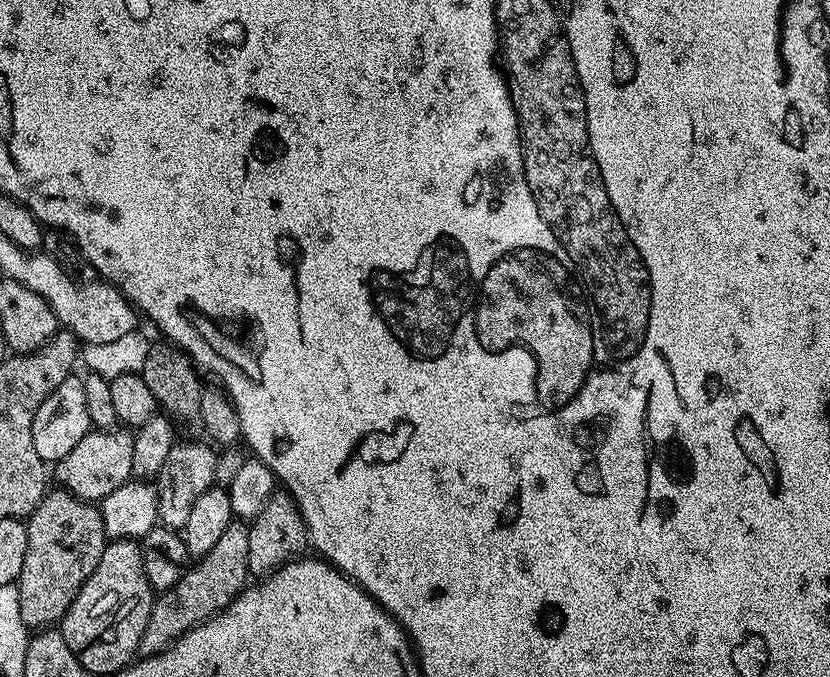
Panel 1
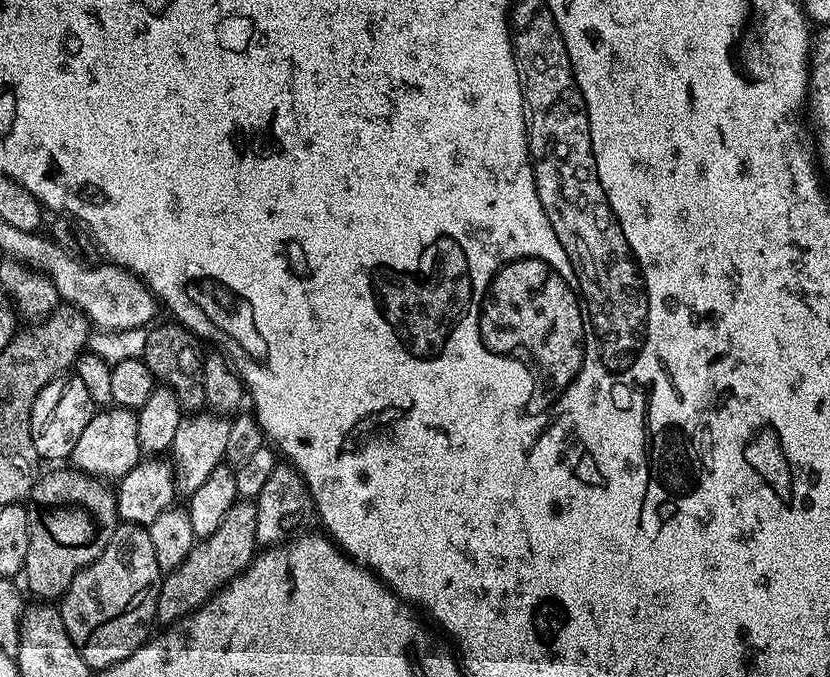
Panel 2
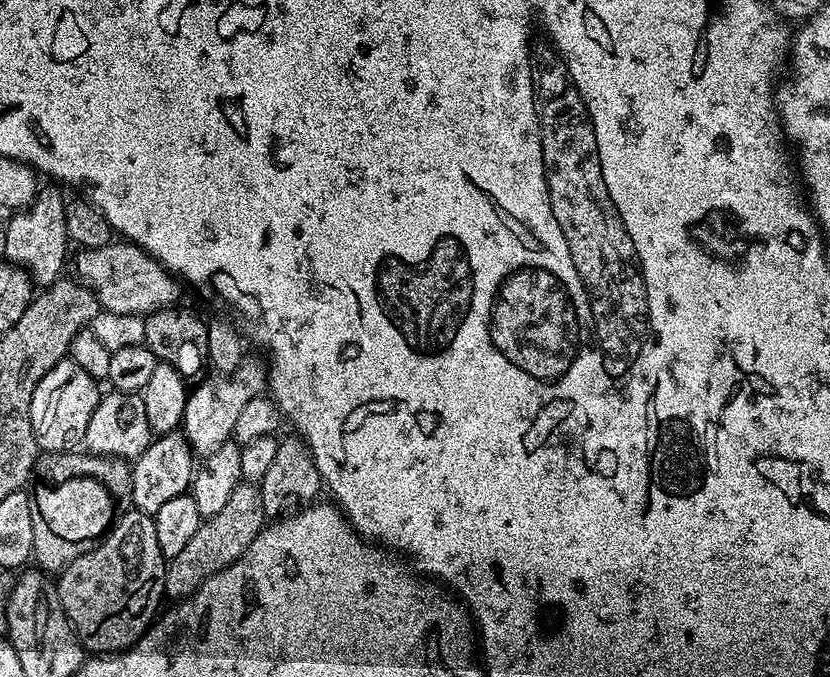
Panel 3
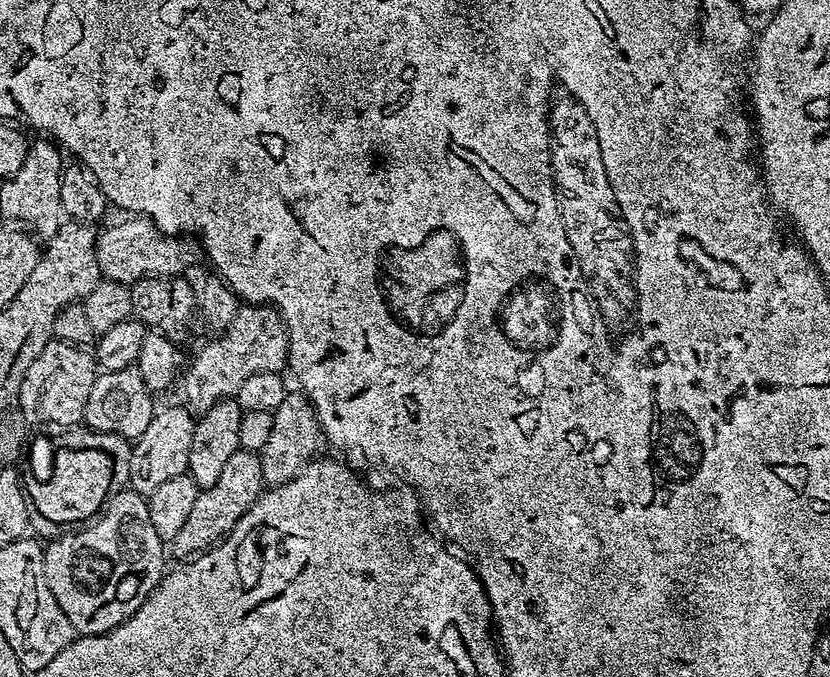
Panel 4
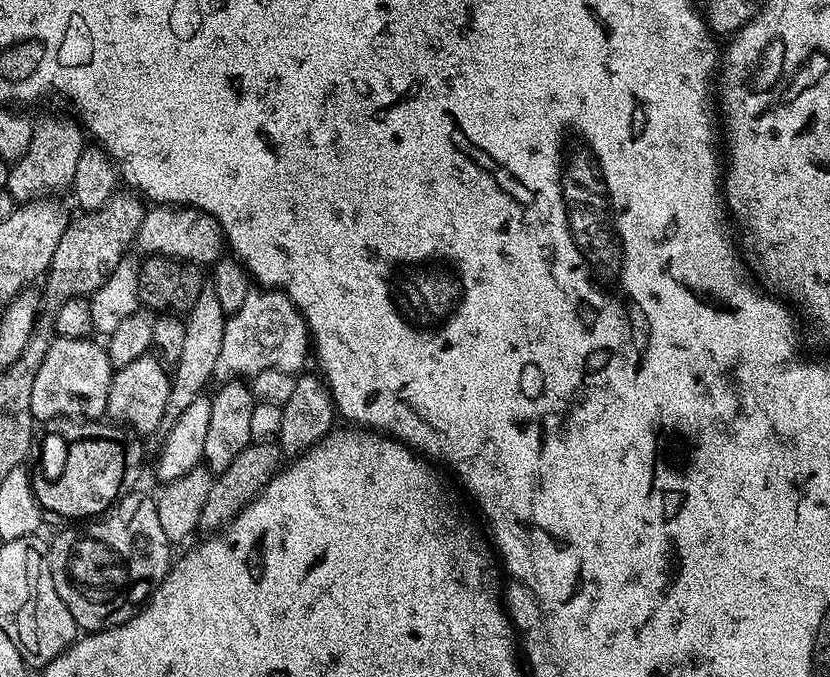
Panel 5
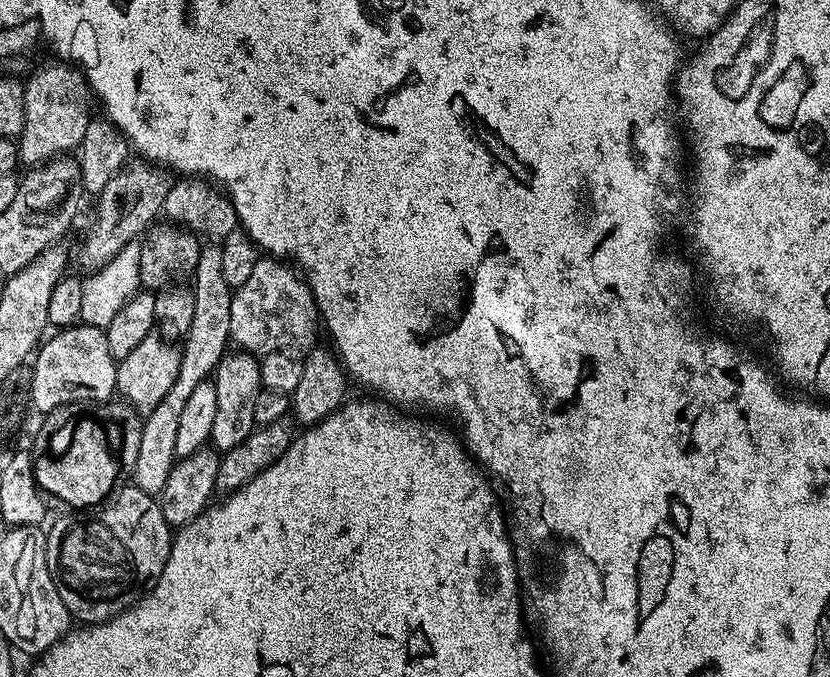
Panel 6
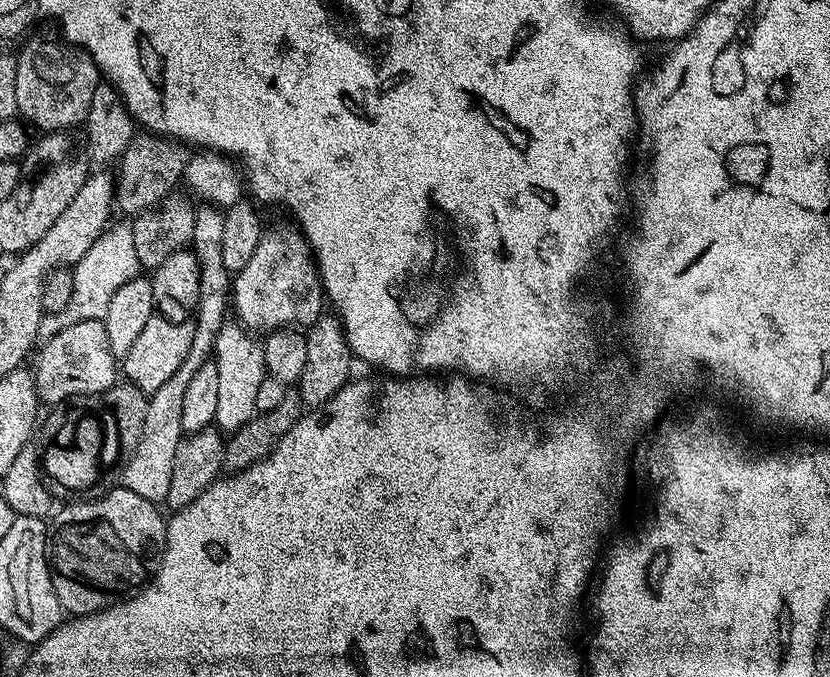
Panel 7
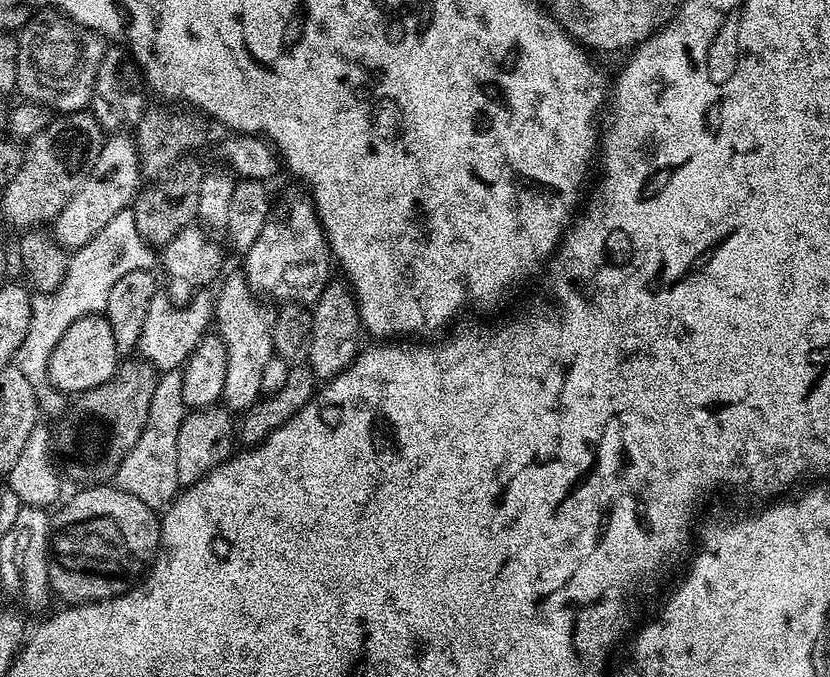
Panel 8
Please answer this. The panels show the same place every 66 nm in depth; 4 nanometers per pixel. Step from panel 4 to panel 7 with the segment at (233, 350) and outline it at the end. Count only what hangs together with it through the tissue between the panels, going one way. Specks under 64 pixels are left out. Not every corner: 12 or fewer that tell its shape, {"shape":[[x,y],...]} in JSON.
{"shape":[[265,231],[231,281],[235,319],[287,329],[325,311],[303,232]]}

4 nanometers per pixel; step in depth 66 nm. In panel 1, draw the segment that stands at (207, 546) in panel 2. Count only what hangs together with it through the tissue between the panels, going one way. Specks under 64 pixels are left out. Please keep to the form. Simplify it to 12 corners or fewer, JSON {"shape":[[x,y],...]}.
{"shape":[[248,529],[155,597],[139,651],[156,656],[230,606],[250,580]]}

